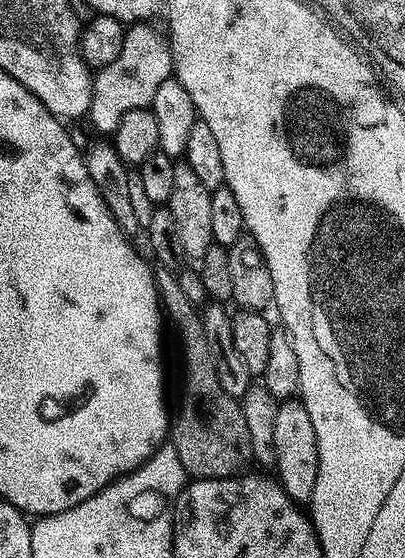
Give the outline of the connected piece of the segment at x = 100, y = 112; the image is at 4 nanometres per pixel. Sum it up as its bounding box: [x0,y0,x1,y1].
[89,22,172,134]

